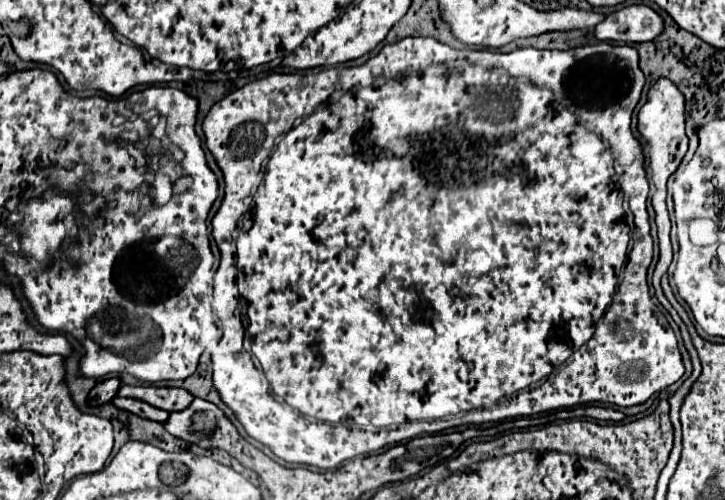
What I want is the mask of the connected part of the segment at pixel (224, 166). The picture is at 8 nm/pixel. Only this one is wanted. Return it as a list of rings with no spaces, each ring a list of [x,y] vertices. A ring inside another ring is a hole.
[[[403,38],[403,40],[399,40],[399,42],[395,42],[395,44],[387,44],[387,46],[385,46],[385,48],[383,48],[383,50],[381,50],[381,52],[379,52],[379,54],[377,54],[377,56],[375,56],[375,58],[371,58],[371,60],[367,60],[367,62],[365,62],[365,64],[363,64],[363,66],[351,66],[351,68],[343,68],[343,66],[337,66],[337,68],[329,68],[329,70],[321,70],[321,72],[319,72],[319,74],[317,74],[317,84],[315,84],[315,74],[303,74],[303,76],[301,76],[301,74],[271,74],[271,76],[267,76],[267,78],[261,78],[261,80],[255,80],[255,82],[249,82],[249,84],[247,84],[247,86],[243,86],[243,88],[241,88],[241,90],[235,90],[235,92],[231,92],[231,94],[227,94],[227,96],[225,96],[225,98],[223,98],[223,100],[221,100],[221,102],[217,102],[217,104],[215,104],[215,106],[213,106],[213,108],[211,108],[211,110],[209,110],[209,114],[207,114],[207,116],[205,116],[205,120],[203,120],[203,124],[201,124],[201,128],[203,128],[203,134],[205,134],[205,144],[207,144],[207,148],[209,148],[209,150],[211,150],[211,154],[213,154],[213,156],[215,156],[215,162],[217,162],[217,166],[219,166],[219,168],[221,168],[221,172],[223,172],[223,180],[225,180],[225,190],[223,190],[223,192],[225,192],[225,196],[223,196],[223,202],[221,202],[221,208],[219,208],[219,210],[217,210],[217,214],[215,214],[215,216],[213,216],[213,238],[215,238],[215,242],[217,242],[217,248],[219,248],[219,254],[221,254],[221,264],[219,264],[219,268],[217,268],[217,272],[215,272],[215,273],[214,273],[214,275],[213,275],[213,276],[212,276],[212,278],[211,278],[211,279],[210,279],[210,280],[209,280],[209,285],[210,285],[210,289],[211,289],[211,307],[212,307],[212,294],[213,294],[213,306],[215,306],[215,310],[217,310],[217,314],[216,314],[216,312],[215,312],[215,311],[214,311],[214,310],[213,310],[213,317],[214,317],[214,320],[215,320],[215,323],[216,323],[216,325],[217,325],[217,327],[219,327],[219,328],[217,328],[217,329],[218,329],[218,330],[219,330],[219,331],[220,331],[220,332],[221,332],[221,337],[222,337],[222,335],[223,335],[223,338],[221,338],[221,337],[220,337],[220,336],[219,336],[219,334],[218,334],[218,336],[216,336],[216,337],[215,337],[215,338],[213,338],[213,340],[214,340],[214,339],[215,339],[215,340],[214,340],[214,341],[213,341],[213,342],[212,342],[212,343],[210,343],[210,344],[209,344],[209,345],[208,345],[208,346],[207,346],[207,348],[206,348],[206,349],[205,349],[205,351],[204,351],[204,352],[203,352],[203,354],[202,354],[202,355],[201,355],[201,356],[211,356],[211,360],[213,360],[213,386],[215,386],[215,390],[217,390],[217,392],[219,392],[219,396],[221,396],[221,400],[223,400],[223,402],[225,402],[225,404],[227,404],[227,406],[229,406],[229,408],[231,408],[231,410],[233,410],[233,414],[235,414],[235,418],[237,418],[237,420],[239,420],[239,422],[241,422],[241,424],[243,424],[243,428],[245,428],[245,432],[247,432],[247,434],[249,434],[249,436],[251,436],[251,438],[253,438],[253,440],[257,440],[257,442],[259,442],[259,444],[263,444],[263,446],[267,446],[267,448],[269,448],[269,450],[271,450],[271,452],[272,452],[272,454],[273,454],[273,455],[274,455],[274,456],[275,456],[275,457],[276,457],[276,458],[277,458],[277,459],[279,459],[279,460],[280,460],[280,461],[282,461],[282,462],[287,462],[287,463],[291,463],[291,464],[303,464],[303,465],[306,465],[306,464],[307,464],[307,466],[317,466],[317,468],[323,468],[323,470],[331,470],[331,468],[337,468],[337,466],[339,466],[339,464],[341,464],[341,462],[345,462],[345,460],[349,460],[349,458],[355,458],[355,456],[361,456],[361,455],[367,455],[367,454],[371,454],[371,453],[373,453],[373,452],[375,452],[375,450],[379,450],[379,448],[383,448],[383,446],[389,446],[389,445],[391,445],[391,444],[397,444],[397,442],[403,442],[403,440],[411,440],[411,438],[415,438],[415,436],[419,436],[419,434],[437,434],[437,432],[443,432],[443,430],[447,430],[447,428],[457,428],[457,426],[467,426],[467,424],[485,424],[485,422],[499,422],[499,420],[505,420],[505,418],[515,418],[515,416],[531,416],[531,414],[539,414],[539,412],[547,412],[547,410],[557,410],[557,408],[571,408],[571,406],[579,406],[579,404],[589,404],[589,402],[605,402],[605,404],[615,404],[615,406],[619,406],[619,408],[629,408],[629,406],[637,406],[637,404],[641,404],[641,394],[643,394],[643,404],[645,404],[645,402],[647,402],[647,394],[649,394],[649,396],[651,396],[651,388],[667,388],[667,386],[671,386],[671,384],[673,384],[673,382],[677,382],[677,380],[679,380],[679,378],[681,378],[681,376],[683,376],[683,374],[685,374],[685,366],[683,366],[683,362],[681,362],[681,352],[679,352],[679,346],[677,346],[677,338],[675,338],[675,334],[673,334],[673,330],[672,330],[672,328],[671,328],[671,326],[669,326],[669,322],[667,322],[667,318],[665,318],[665,316],[663,316],[663,312],[657,312],[657,310],[655,310],[655,304],[653,304],[653,302],[651,302],[651,296],[649,296],[649,288],[647,288],[647,270],[649,270],[649,264],[651,264],[651,260],[653,260],[653,238],[651,238],[651,234],[649,234],[649,216],[647,216],[647,194],[649,194],[649,182],[647,182],[647,178],[645,178],[645,166],[643,166],[643,164],[645,164],[645,156],[643,156],[643,146],[641,146],[641,144],[639,144],[639,140],[637,140],[637,138],[635,138],[635,136],[633,136],[633,132],[631,132],[631,116],[633,116],[633,110],[635,110],[635,106],[637,106],[637,102],[639,102],[639,98],[641,98],[641,90],[643,90],[643,86],[645,86],[645,76],[643,76],[643,72],[641,72],[641,68],[639,68],[639,58],[637,58],[637,50],[635,50],[635,48],[633,48],[633,46],[617,46],[617,44],[607,44],[607,42],[601,42],[601,44],[593,44],[593,46],[583,46],[583,48],[575,48],[575,50],[565,50],[565,52],[561,52],[561,50],[537,50],[537,48],[521,48],[521,50],[513,50],[513,52],[511,52],[511,54],[501,54],[501,52],[489,52],[489,50],[471,50],[471,48],[467,48],[467,50],[455,50],[455,48],[451,48],[451,46],[447,46],[447,44],[441,44],[441,42],[437,42],[437,40],[433,40],[433,38]],[[337,92],[341,92],[341,96],[339,96],[339,100],[337,100],[337,102],[333,102],[333,100],[331,100],[331,96],[333,96],[333,94],[337,94]],[[579,124],[583,124],[583,126],[585,126],[585,128],[587,128],[587,130],[591,130],[591,132],[587,132],[587,130],[585,130],[585,128],[583,128],[583,130],[581,130],[581,128],[579,128]],[[593,136],[599,136],[599,138],[601,138],[601,140],[605,140],[605,146],[607,146],[607,148],[609,148],[609,150],[611,150],[611,154],[605,154],[605,152],[603,152],[603,156],[589,156],[589,154],[599,154],[599,152],[589,152],[589,150],[591,150],[591,146],[589,146],[589,144],[591,144],[591,142],[589,142],[589,140],[599,140],[599,138],[593,138]],[[623,194],[625,194],[625,196],[627,196],[627,198],[629,198],[629,212],[631,212],[631,216],[633,216],[633,230],[629,230],[629,226],[627,226],[627,220],[625,220],[625,210],[623,210]],[[237,234],[239,234],[239,242],[241,242],[241,244],[239,244],[239,246],[241,246],[241,248],[239,248],[239,252],[235,252],[235,242],[237,242]],[[235,284],[237,284],[237,292],[239,292],[239,300],[241,300],[241,302],[247,302],[247,322],[249,322],[249,324],[247,324],[247,336],[249,336],[249,340],[251,340],[251,352],[253,352],[253,354],[255,354],[255,356],[257,356],[257,358],[259,358],[259,362],[261,362],[261,364],[257,364],[257,360],[255,360],[255,356],[251,356],[251,354],[247,354],[247,352],[245,352],[245,350],[243,350],[243,338],[245,338],[245,328],[243,328],[243,322],[241,322],[241,314],[239,314],[239,300],[237,300],[237,292],[235,292]],[[609,304],[611,304],[611,318],[607,318],[607,320],[605,320],[605,322],[603,322],[603,324],[597,324],[597,322],[599,322],[599,318],[601,318],[601,316],[603,316],[603,312],[605,312],[605,308],[607,308],[607,306],[609,306]],[[365,426],[373,426],[373,428],[375,428],[375,432],[371,432],[371,430],[365,430]]]

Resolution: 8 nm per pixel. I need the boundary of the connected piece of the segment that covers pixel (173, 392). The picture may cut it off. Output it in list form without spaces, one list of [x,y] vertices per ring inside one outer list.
[[[121,386],[117,396],[137,398],[155,408],[167,412],[179,412],[193,402],[193,396],[183,388],[165,388],[165,386]]]

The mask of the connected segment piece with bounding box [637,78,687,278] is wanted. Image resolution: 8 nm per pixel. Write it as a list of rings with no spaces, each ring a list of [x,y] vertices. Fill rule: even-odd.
[[[661,78],[653,84],[653,88],[649,90],[649,100],[647,104],[639,110],[637,114],[639,118],[639,132],[641,136],[647,140],[649,144],[649,158],[651,158],[651,170],[653,170],[653,184],[655,184],[655,194],[651,198],[651,204],[655,208],[655,224],[657,224],[657,232],[659,232],[659,262],[655,268],[653,278],[661,278],[671,260],[673,260],[673,250],[671,250],[671,238],[669,238],[669,230],[671,230],[671,222],[669,222],[669,212],[665,206],[665,194],[667,194],[667,180],[669,176],[679,168],[685,152],[687,152],[687,134],[685,134],[685,98],[679,92],[679,88],[667,80]]]

